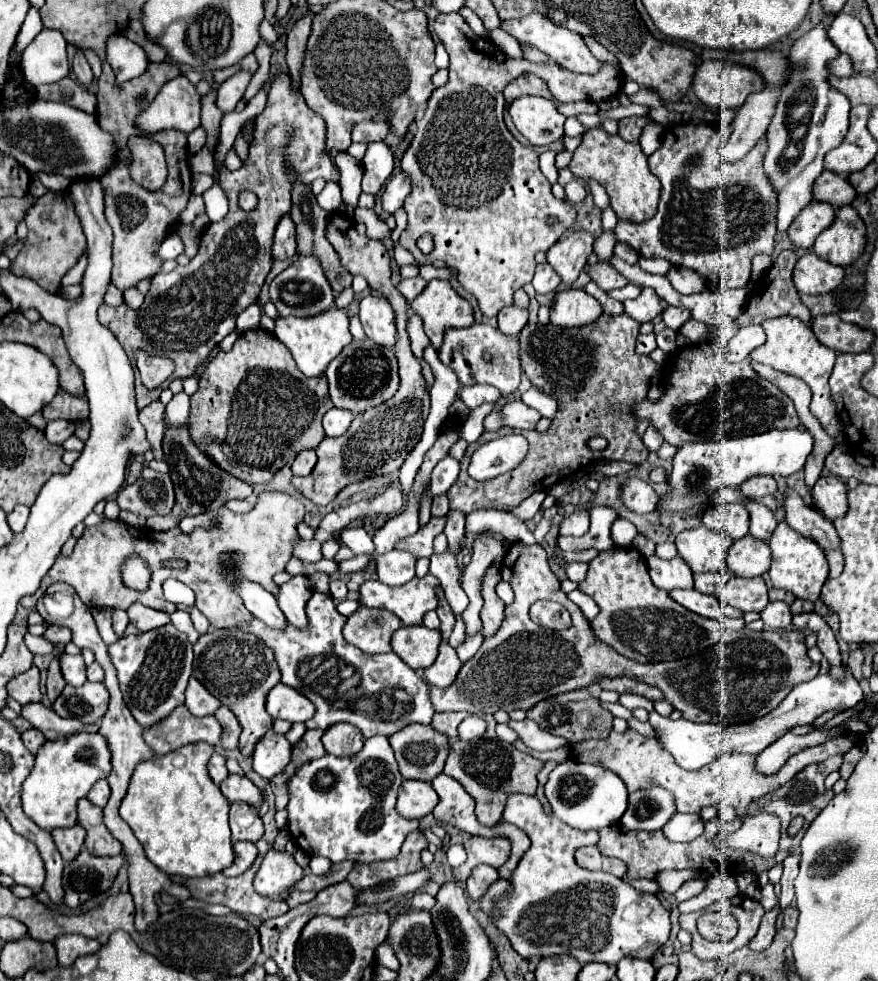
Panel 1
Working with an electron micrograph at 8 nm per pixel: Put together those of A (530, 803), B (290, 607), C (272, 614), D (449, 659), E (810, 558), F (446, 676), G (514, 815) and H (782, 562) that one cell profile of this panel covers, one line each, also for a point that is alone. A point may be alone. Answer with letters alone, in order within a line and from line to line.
A G
B
C
D F
E H

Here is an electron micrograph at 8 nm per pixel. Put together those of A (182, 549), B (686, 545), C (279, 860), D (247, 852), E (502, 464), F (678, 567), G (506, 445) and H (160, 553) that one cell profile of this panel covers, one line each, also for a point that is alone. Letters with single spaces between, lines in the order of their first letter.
A H
B
C
D
E G
F

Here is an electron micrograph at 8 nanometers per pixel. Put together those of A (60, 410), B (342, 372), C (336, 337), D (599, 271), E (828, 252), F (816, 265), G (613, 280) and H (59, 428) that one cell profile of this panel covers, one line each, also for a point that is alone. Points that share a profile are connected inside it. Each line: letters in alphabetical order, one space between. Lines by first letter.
A
B
C
D G
E
F
H

